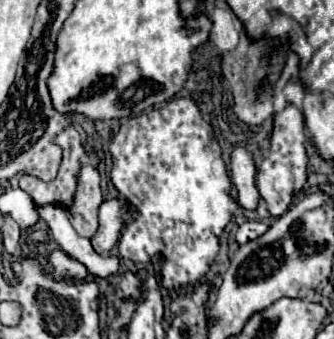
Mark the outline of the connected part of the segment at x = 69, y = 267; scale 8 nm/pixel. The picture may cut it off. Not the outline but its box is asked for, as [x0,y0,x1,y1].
[47,250,89,280]

